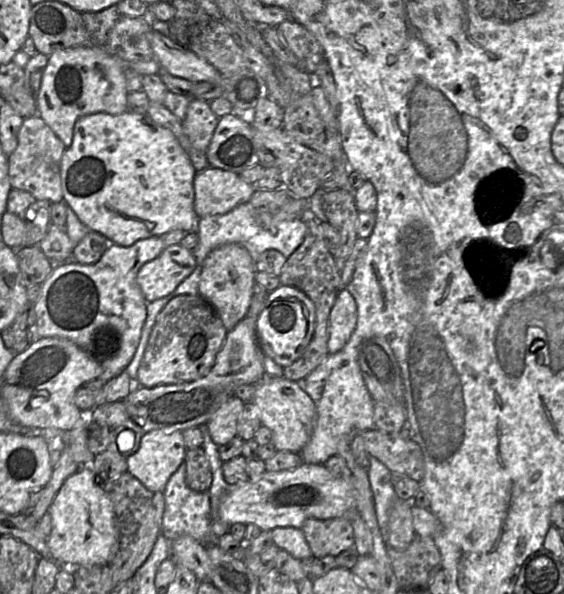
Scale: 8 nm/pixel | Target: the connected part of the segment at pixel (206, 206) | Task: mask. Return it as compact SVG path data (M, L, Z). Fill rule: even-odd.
M208 166L194 178L194 210L199 218L226 214L248 203L255 190L239 174Z

